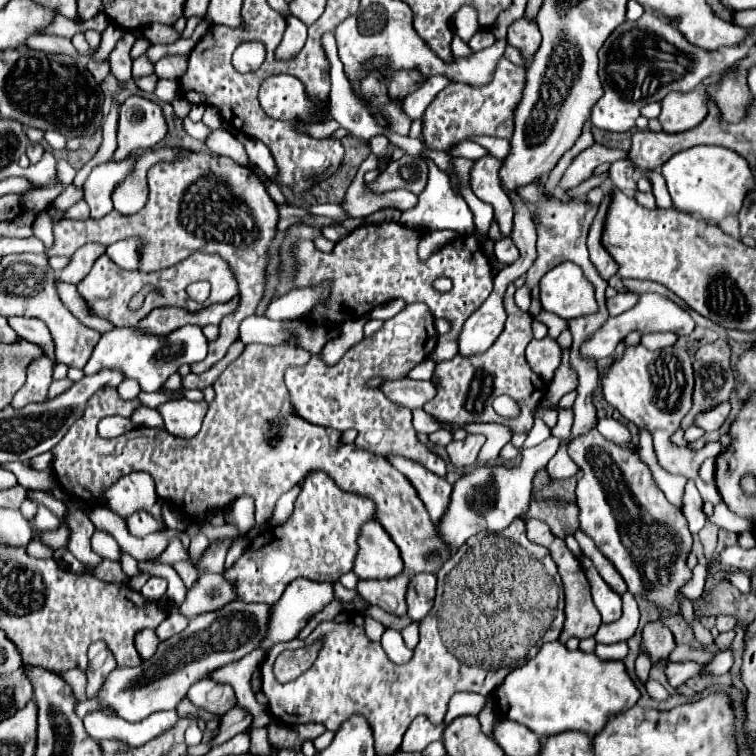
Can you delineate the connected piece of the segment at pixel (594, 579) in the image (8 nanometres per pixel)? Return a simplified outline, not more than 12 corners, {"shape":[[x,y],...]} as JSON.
{"shape":[[587,556],[581,566],[603,622],[621,618],[621,596],[599,576]]}

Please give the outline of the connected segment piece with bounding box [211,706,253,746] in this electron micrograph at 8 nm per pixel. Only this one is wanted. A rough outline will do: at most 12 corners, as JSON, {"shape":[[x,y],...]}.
{"shape":[[235,706],[223,716],[211,744],[233,738],[251,728],[253,716]]}

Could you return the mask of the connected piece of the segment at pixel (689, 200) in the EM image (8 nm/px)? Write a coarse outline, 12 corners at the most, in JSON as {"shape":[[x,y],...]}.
{"shape":[[719,146],[661,166],[673,204],[705,222],[739,212],[753,176]]}

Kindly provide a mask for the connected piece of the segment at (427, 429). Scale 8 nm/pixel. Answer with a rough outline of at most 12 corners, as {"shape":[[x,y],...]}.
{"shape":[[413,410],[413,426],[417,432],[431,434],[443,428],[437,418]]}

